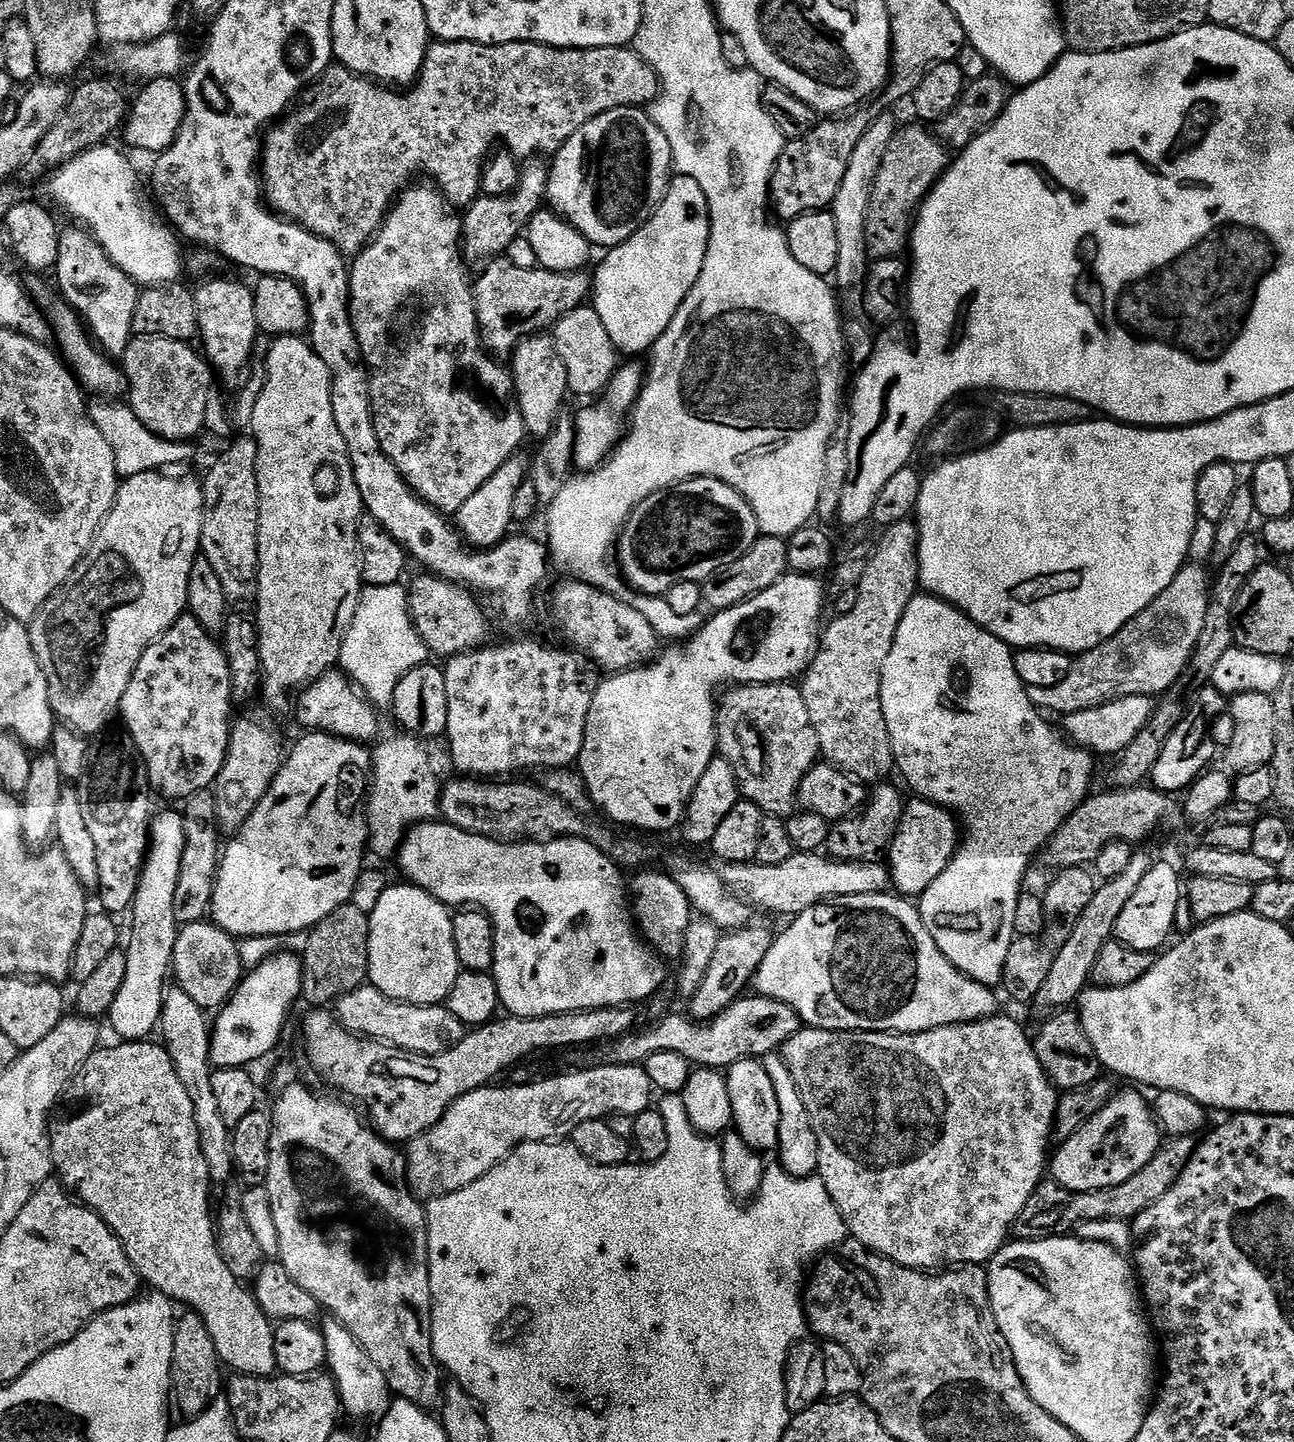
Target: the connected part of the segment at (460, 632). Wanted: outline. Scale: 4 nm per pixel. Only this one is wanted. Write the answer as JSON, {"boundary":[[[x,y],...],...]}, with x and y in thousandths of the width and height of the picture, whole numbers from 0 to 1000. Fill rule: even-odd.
{"boundary":[[[325,398],[319,405],[315,406],[315,408],[315,424],[318,426],[321,439],[328,443],[335,456],[349,456],[356,452],[369,451],[378,446],[377,430],[368,417],[370,415],[362,408],[333,398]]]}

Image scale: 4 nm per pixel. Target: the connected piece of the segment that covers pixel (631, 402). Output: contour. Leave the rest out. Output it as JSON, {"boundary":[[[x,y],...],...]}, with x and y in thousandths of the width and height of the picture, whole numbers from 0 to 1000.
{"boundary":[[[480,252],[463,277],[455,279],[457,280],[455,283],[450,284],[447,287],[444,286],[445,306],[443,308],[443,318],[444,324],[449,328],[463,325],[480,307],[484,300],[484,292],[491,284],[491,277],[495,275],[495,270],[498,268],[498,260],[497,255]]]}

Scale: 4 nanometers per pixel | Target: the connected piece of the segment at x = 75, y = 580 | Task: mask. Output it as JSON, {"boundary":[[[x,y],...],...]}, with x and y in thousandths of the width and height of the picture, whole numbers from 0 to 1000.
{"boundary":[[[126,327],[111,327],[98,331],[90,338],[88,351],[84,354],[82,360],[77,363],[77,367],[74,368],[74,372],[68,379],[68,383],[62,388],[53,403],[31,421],[31,425],[23,431],[25,450],[32,462],[32,467],[36,467],[40,496],[47,503],[57,505],[63,509],[69,509],[68,508],[77,509],[83,506],[80,504],[83,503],[83,499],[90,496],[94,487],[94,481],[97,481],[97,476],[100,476],[100,470],[107,462],[107,456],[110,456],[112,451],[121,446],[126,438],[131,437],[131,434],[134,434],[134,431],[138,427],[143,426],[145,421],[147,395],[151,389],[151,386],[155,385],[155,374],[156,373],[157,361],[158,339],[154,332],[135,333],[133,329],[128,329]]]}

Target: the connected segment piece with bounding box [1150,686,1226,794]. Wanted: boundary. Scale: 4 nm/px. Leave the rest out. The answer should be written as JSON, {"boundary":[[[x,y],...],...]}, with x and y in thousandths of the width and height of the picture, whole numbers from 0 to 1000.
{"boundary":[[[936,476],[928,479],[919,490],[917,498],[910,501],[907,509],[898,517],[898,526],[895,526],[895,531],[892,531],[889,539],[889,546],[900,551],[914,550],[920,546],[927,538],[934,535],[937,526],[940,524],[940,516],[937,514],[937,499],[947,491],[947,483],[940,477]]]}

